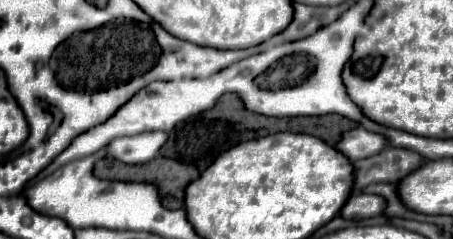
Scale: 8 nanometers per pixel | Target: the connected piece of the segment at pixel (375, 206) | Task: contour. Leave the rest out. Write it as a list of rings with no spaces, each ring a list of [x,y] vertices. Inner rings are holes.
[[[352,193],[346,201],[346,205],[340,211],[340,217],[344,219],[368,219],[376,217],[384,211],[384,199],[378,195],[368,193]]]

